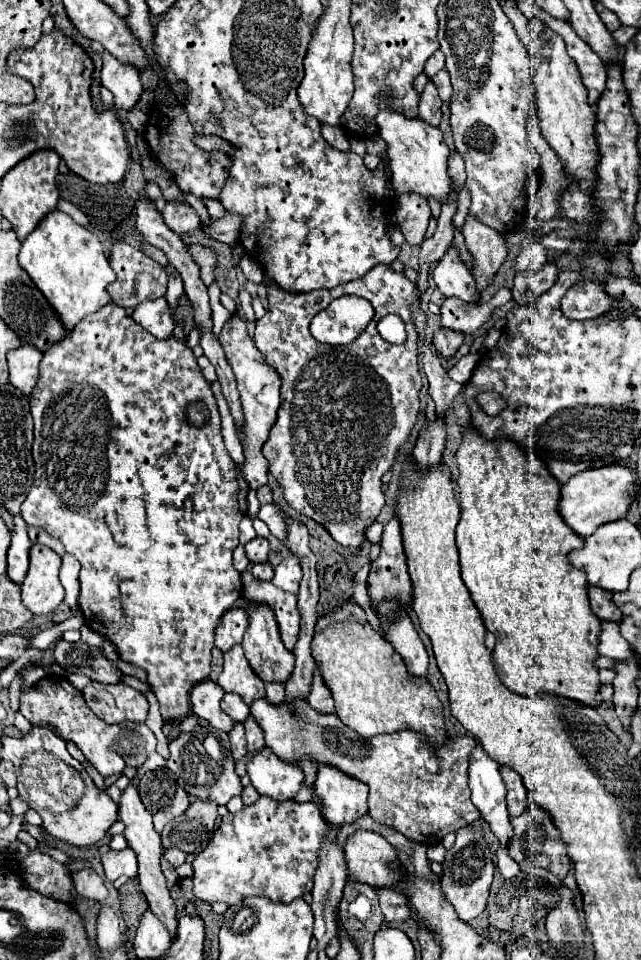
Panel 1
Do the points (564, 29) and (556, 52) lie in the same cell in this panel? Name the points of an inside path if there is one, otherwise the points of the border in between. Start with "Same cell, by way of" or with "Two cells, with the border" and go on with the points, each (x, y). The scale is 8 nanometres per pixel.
Two cells, with the border (545, 25), (548, 25), (554, 32), (564, 37), (566, 50), (576, 61), (577, 71), (580, 71), (582, 82), (586, 87), (588, 104), (594, 108)

